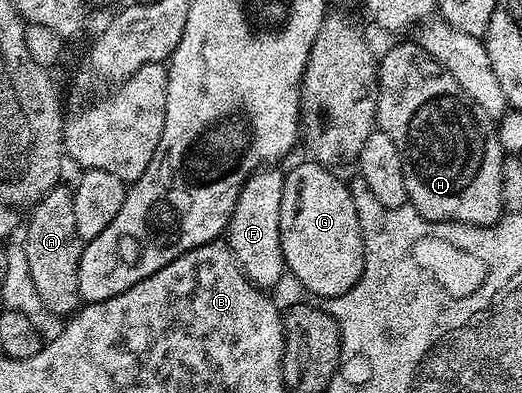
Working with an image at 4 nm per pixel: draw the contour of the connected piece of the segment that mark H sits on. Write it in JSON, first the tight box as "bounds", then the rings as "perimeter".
{"bounds":[376,42,506,228],"perimeter":[[[415,42],[409,44],[396,44],[385,56],[381,55],[376,69],[376,81],[380,89],[378,90],[378,102],[376,103],[376,122],[379,131],[390,134],[390,139],[394,141],[394,146],[398,146],[398,154],[402,158],[402,170],[406,178],[406,190],[411,207],[422,218],[435,220],[437,222],[455,222],[458,224],[476,224],[479,228],[489,228],[492,224],[500,221],[502,213],[505,211],[504,199],[502,198],[502,178],[504,177],[504,165],[506,163],[506,153],[504,147],[500,145],[498,134],[494,130],[494,120],[478,106],[458,86],[456,79],[442,67],[437,60],[432,60],[427,52],[420,49],[420,45]]]}

